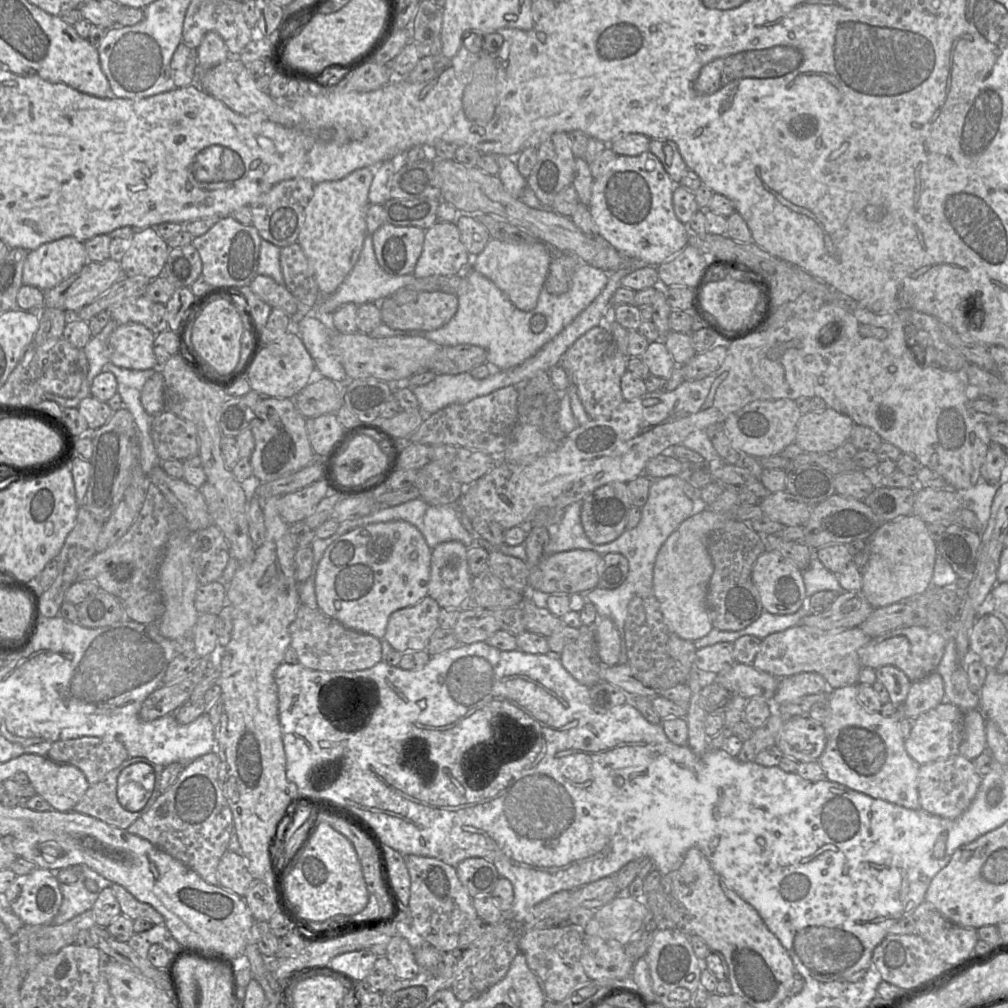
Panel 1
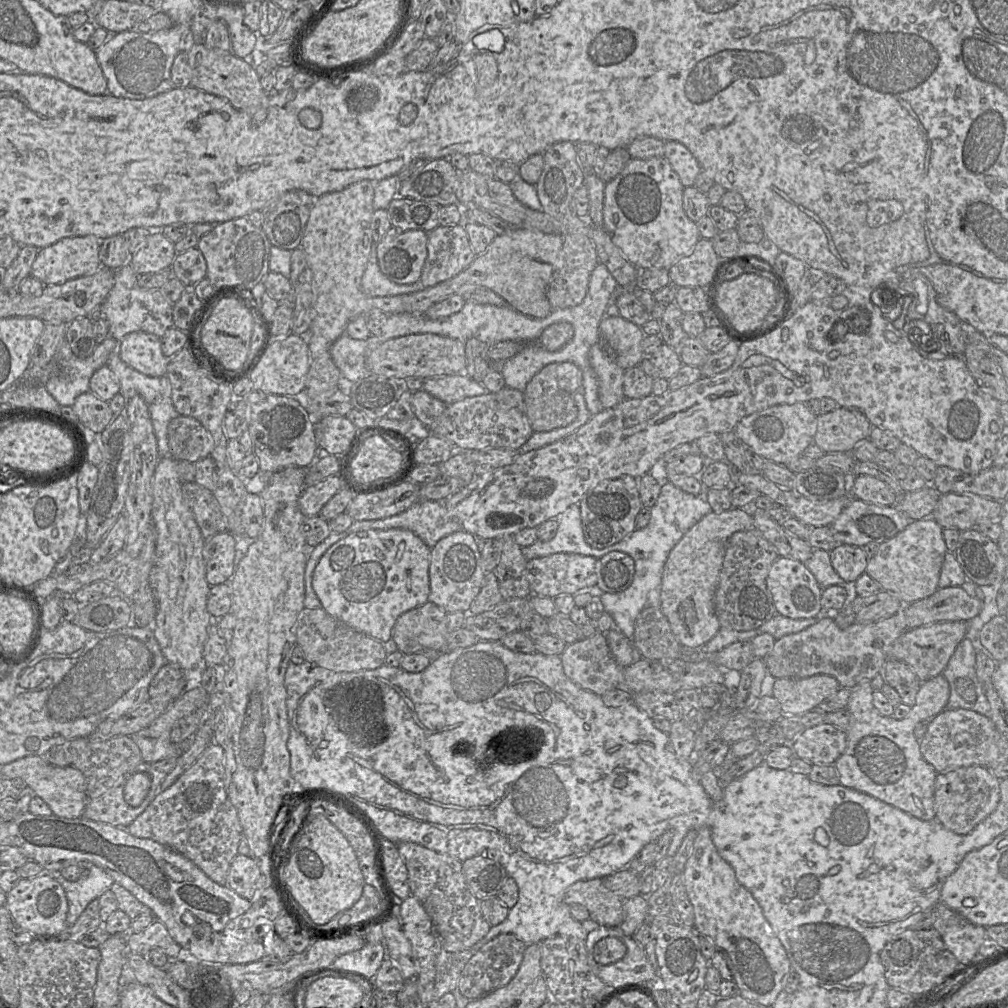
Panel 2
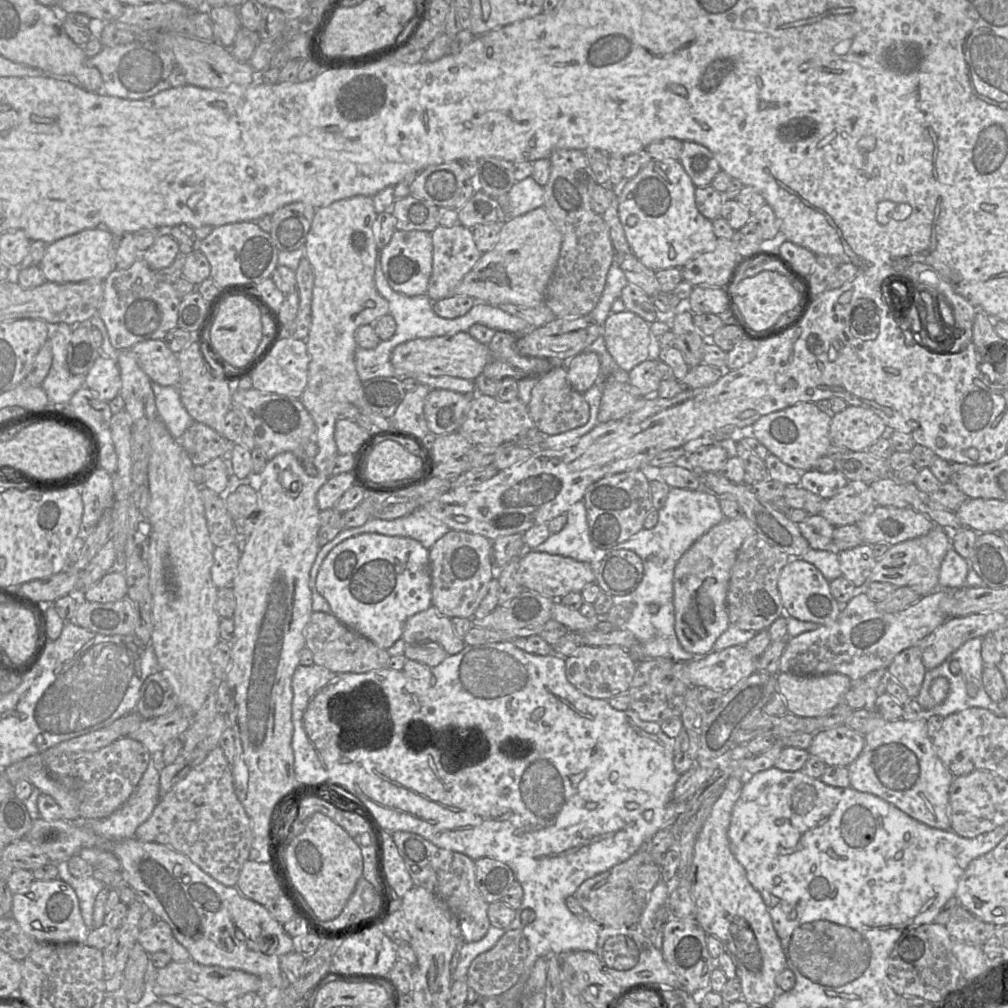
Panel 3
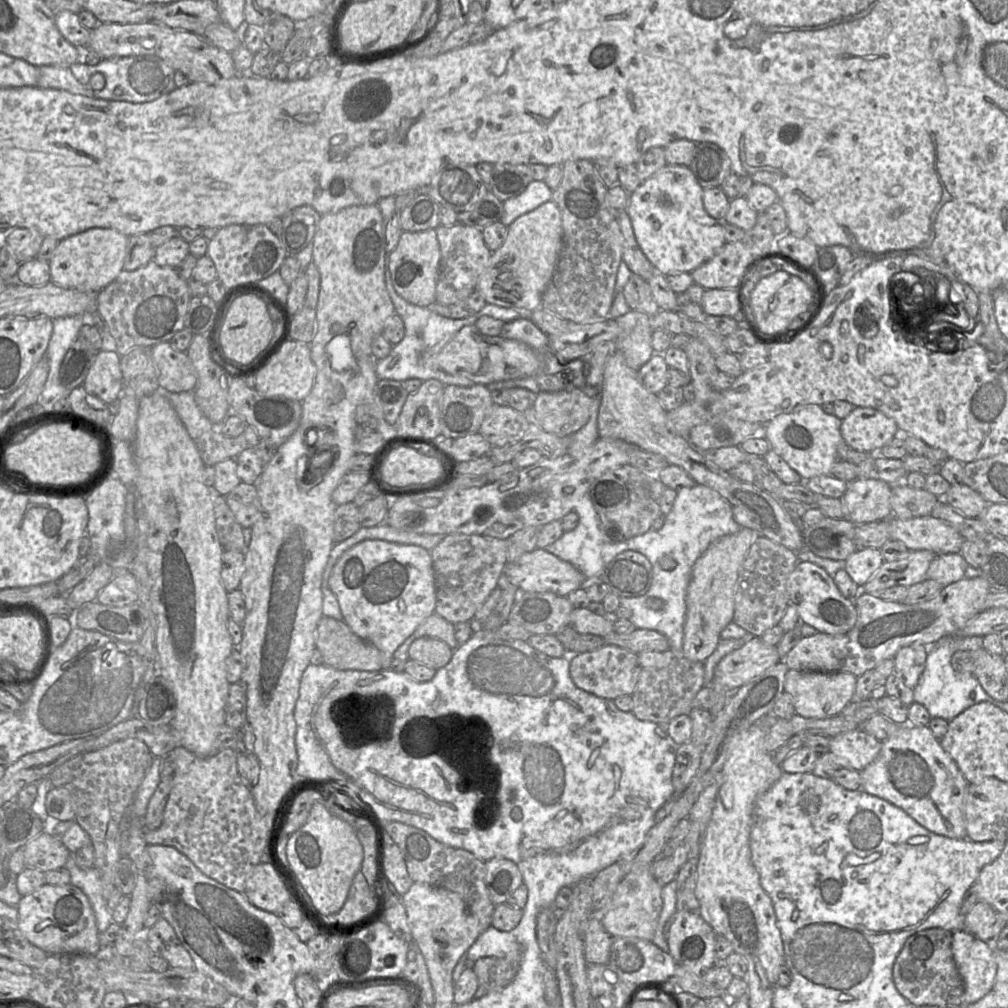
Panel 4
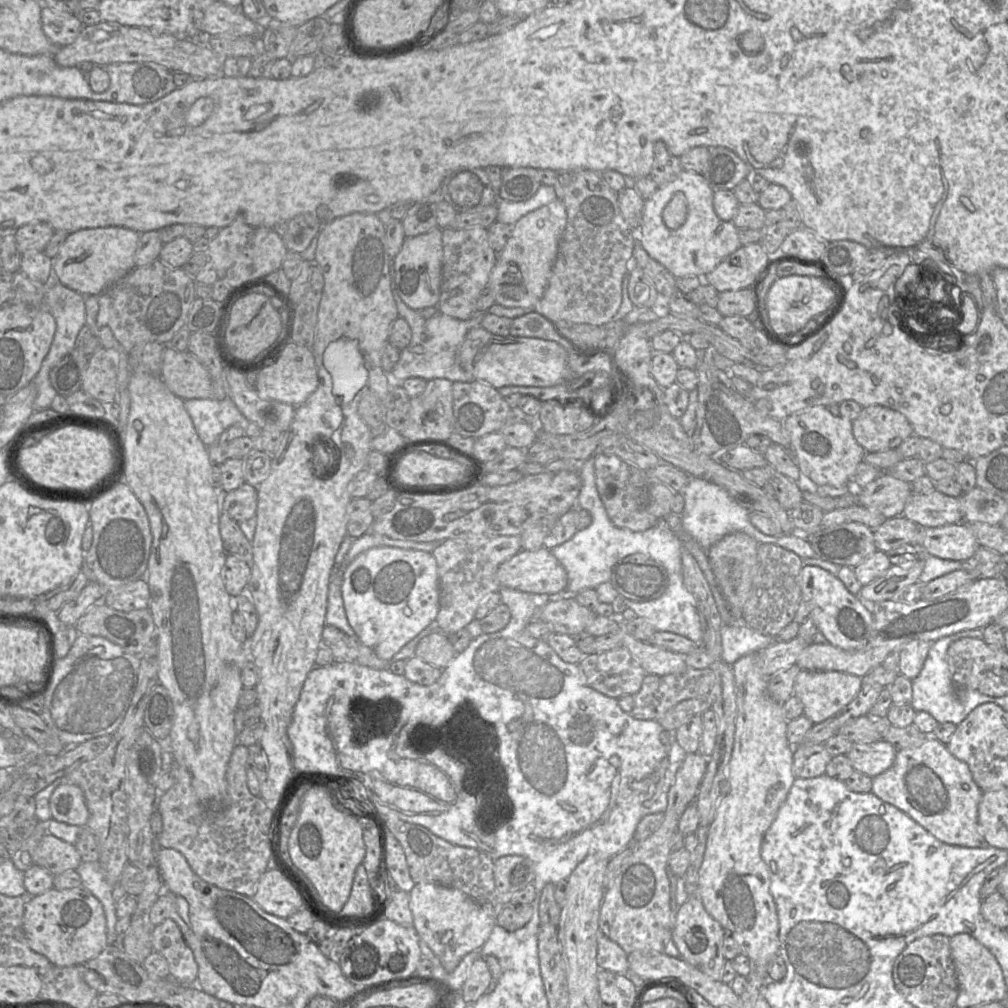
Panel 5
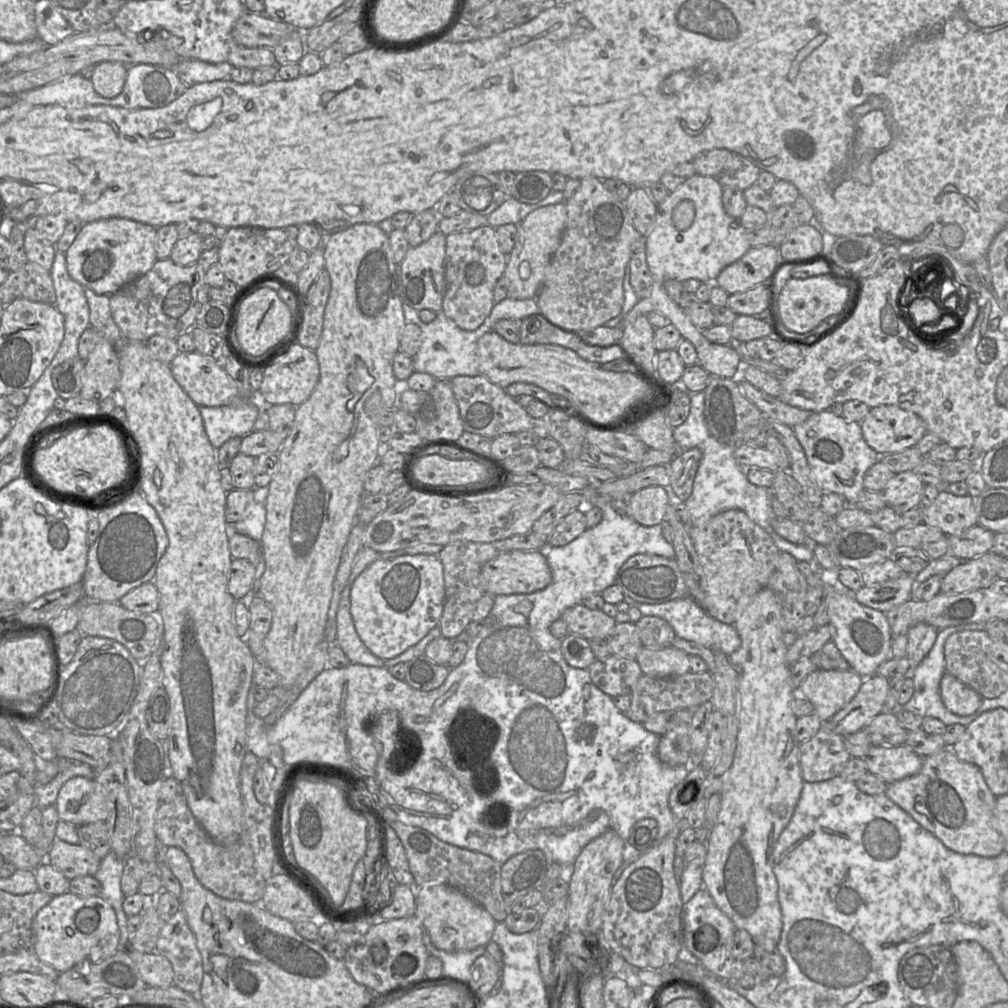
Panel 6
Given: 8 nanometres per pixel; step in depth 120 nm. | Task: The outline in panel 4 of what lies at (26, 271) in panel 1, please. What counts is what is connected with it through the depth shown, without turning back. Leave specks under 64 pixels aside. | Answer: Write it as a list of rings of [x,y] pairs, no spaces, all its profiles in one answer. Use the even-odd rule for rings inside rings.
[[[90,228],[60,240],[49,260],[51,281],[63,288],[100,292],[123,270],[128,238],[113,228]]]

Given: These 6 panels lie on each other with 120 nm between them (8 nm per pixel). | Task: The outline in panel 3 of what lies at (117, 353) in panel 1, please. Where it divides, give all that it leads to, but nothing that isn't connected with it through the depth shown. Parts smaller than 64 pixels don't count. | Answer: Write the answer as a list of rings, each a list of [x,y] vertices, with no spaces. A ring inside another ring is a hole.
[[[164,340],[140,342],[131,350],[152,382],[161,386],[177,386],[180,380],[178,357]]]

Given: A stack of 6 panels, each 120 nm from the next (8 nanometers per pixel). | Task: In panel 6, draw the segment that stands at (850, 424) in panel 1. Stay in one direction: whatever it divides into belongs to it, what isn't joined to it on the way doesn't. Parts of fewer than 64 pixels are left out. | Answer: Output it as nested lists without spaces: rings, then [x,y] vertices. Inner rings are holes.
[[[896,405],[871,408],[860,425],[866,443],[880,456],[914,447],[927,432],[917,414]]]

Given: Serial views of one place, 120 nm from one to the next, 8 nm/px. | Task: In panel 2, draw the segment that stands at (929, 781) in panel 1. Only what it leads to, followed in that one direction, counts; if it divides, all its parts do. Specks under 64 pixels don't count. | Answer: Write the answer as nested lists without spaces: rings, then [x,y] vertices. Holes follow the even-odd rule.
[[[974,765],[938,773],[934,805],[937,821],[948,830],[966,835],[989,816],[1000,800],[1000,780],[984,766]]]

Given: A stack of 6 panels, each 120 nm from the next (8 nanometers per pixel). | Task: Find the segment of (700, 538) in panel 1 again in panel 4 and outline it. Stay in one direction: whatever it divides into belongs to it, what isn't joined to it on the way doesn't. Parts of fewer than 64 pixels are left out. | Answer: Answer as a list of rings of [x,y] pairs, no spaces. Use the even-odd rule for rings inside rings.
[[[742,527],[734,534],[713,541],[695,562],[686,594],[683,657],[704,662],[716,649],[722,630],[733,621],[739,569],[757,537],[757,530]]]

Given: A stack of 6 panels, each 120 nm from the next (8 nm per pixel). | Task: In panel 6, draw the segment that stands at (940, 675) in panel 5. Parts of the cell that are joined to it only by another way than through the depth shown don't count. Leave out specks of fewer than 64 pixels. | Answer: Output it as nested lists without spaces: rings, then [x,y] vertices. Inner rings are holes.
[[[970,623],[959,626],[951,626],[939,630],[934,645],[932,646],[926,657],[919,663],[915,668],[911,669],[910,676],[914,683],[914,693],[910,698],[909,702],[900,708],[919,714],[924,717],[933,717],[942,721],[946,726],[953,724],[960,724],[973,722],[977,715],[973,713],[969,716],[958,716],[950,712],[943,704],[940,697],[940,682],[943,675],[946,673],[946,662],[945,662],[945,642],[947,638],[957,632],[962,631],[985,631],[985,623]]]

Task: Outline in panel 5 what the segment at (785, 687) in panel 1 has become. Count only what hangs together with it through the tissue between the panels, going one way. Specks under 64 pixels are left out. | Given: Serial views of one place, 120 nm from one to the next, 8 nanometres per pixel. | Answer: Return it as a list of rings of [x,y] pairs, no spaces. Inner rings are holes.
[[[802,669],[795,678],[794,695],[804,705],[803,715],[817,724],[849,704],[861,686],[862,678],[853,674]]]

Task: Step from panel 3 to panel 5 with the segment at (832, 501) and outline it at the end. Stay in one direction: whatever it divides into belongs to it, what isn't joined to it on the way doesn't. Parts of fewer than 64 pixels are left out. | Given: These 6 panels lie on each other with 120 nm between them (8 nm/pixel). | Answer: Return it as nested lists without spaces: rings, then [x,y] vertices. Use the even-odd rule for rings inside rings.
[[[882,472],[863,489],[857,489],[857,503],[875,509],[890,519],[903,514],[911,495],[910,483]]]

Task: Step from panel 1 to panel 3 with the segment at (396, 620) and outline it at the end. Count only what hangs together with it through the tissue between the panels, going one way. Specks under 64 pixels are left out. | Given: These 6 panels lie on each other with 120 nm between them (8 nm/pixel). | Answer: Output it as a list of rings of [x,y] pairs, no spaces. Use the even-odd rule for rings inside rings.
[[[432,605],[407,619],[401,639],[407,645],[437,642],[448,655],[459,653],[465,646],[463,639],[455,634],[450,618]]]

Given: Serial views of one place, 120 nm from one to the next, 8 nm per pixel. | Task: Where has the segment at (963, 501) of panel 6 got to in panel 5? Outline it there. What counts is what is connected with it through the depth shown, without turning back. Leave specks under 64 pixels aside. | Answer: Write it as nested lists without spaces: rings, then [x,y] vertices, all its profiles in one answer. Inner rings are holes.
[[[937,490],[928,494],[912,494],[905,504],[902,515],[923,528],[964,521],[959,498]]]

